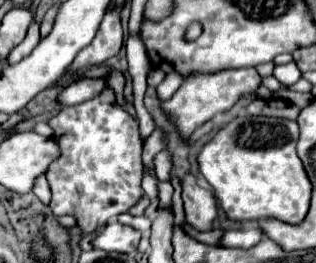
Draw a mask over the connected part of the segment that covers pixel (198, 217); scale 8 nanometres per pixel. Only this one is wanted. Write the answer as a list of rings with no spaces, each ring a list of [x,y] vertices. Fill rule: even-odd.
[[[193,174],[183,176],[183,204],[185,218],[197,230],[211,230],[217,218],[215,196],[197,184]]]

